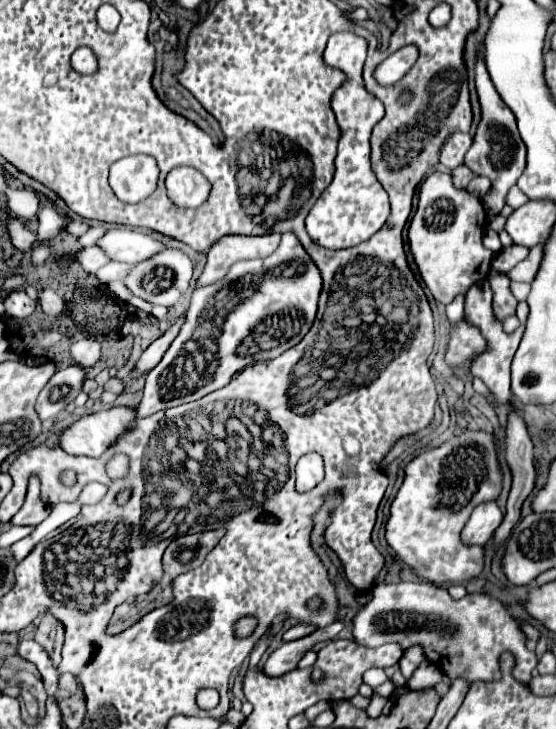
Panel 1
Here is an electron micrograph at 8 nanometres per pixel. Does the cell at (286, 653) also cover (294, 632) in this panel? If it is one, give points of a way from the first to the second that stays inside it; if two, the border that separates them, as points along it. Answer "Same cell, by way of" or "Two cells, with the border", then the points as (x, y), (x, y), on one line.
Two cells, with the border (283, 643), (292, 642), (293, 640), (298, 640), (307, 637), (309, 636), (309, 634), (312, 634), (314, 631), (316, 631), (316, 629)

